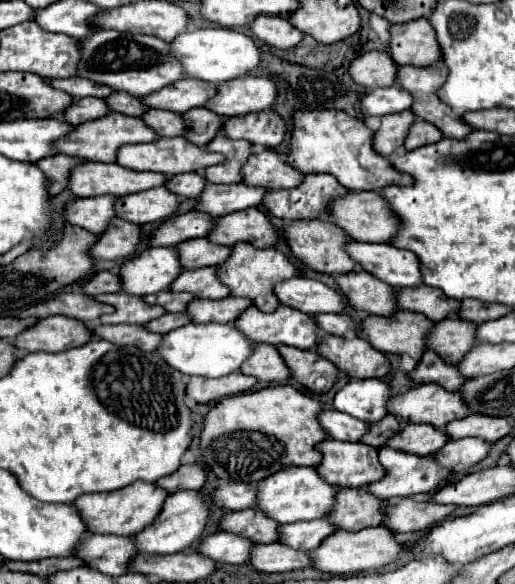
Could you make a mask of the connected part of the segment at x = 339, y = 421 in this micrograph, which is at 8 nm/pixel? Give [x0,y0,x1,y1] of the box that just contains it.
[318,408,368,442]

